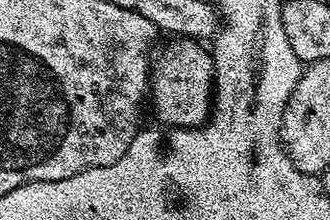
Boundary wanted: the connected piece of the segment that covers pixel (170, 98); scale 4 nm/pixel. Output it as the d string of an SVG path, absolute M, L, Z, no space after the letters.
M175 36L163 51L158 51L151 64L149 106L155 109L155 118L167 128L177 126L202 126L207 121L213 105L215 85L215 60L202 41Z

